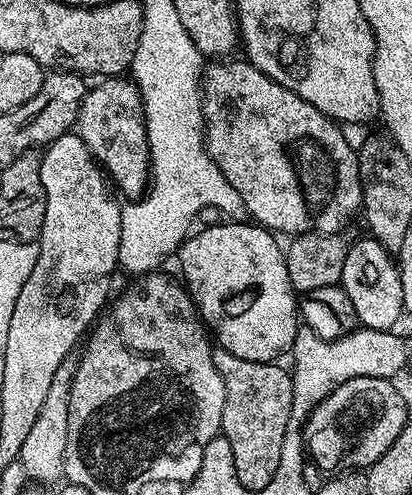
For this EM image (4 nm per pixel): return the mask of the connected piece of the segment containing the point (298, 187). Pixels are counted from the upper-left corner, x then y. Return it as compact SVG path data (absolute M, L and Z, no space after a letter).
M222 59L205 66L200 81L204 140L210 158L228 179L242 200L249 220L275 235L299 233L337 233L342 224L359 212L362 183L358 174L358 155L348 147L341 128L325 117L312 103L300 99L288 87L273 81L245 59Z

